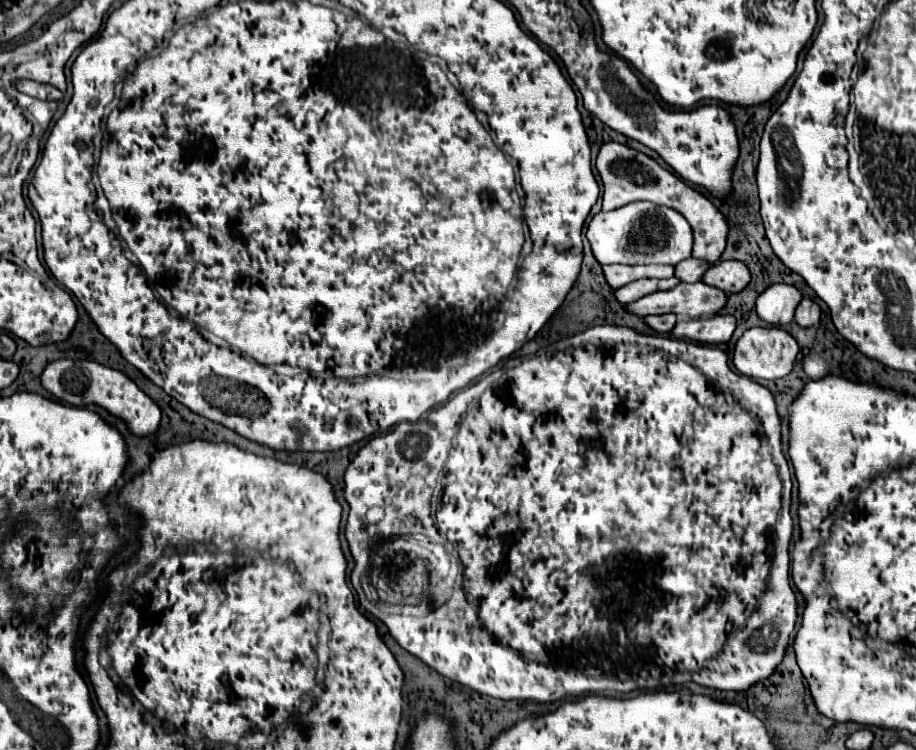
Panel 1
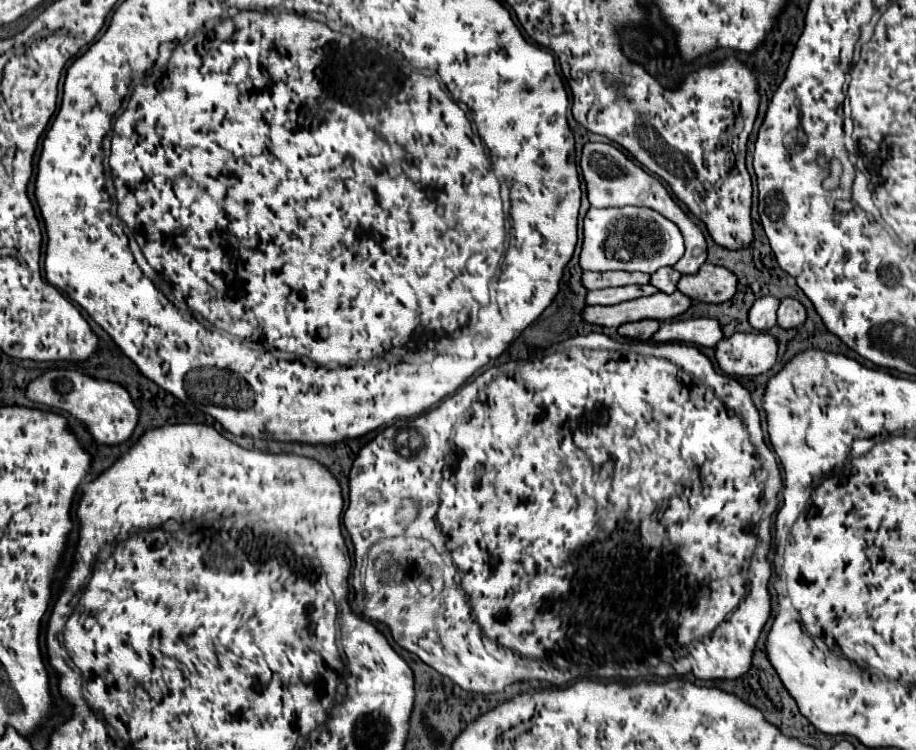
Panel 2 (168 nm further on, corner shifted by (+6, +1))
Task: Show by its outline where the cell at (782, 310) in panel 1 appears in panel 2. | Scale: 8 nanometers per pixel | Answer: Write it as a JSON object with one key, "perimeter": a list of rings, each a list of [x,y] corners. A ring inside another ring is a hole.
{"perimeter":[[[761,297],[761,301],[755,301],[749,311],[749,325],[757,331],[769,331],[777,323],[777,297]]]}

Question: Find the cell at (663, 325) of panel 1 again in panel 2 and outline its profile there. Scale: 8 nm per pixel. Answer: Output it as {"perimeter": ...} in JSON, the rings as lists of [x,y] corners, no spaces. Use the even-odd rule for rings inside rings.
{"perimeter":[[[643,319],[643,321],[635,321],[635,323],[625,323],[617,329],[617,333],[621,337],[627,337],[631,341],[649,341],[653,337],[653,333],[657,333],[659,329],[659,321],[653,319]]]}

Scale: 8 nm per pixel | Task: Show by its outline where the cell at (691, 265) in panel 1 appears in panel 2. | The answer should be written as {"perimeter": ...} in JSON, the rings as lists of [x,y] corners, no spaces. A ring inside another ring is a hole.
{"perimeter":[[[659,269],[657,273],[651,275],[651,285],[657,287],[661,293],[667,293],[671,295],[675,289],[677,289],[677,281],[681,279],[681,275],[675,271],[675,269]]]}

